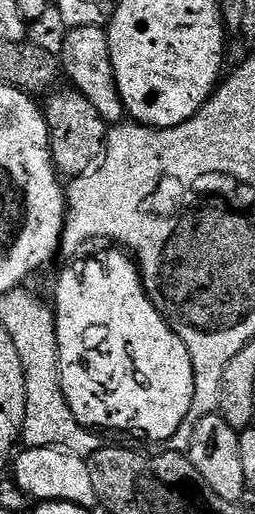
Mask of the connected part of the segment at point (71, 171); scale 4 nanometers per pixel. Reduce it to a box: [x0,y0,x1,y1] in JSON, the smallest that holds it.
[42,90,109,177]

